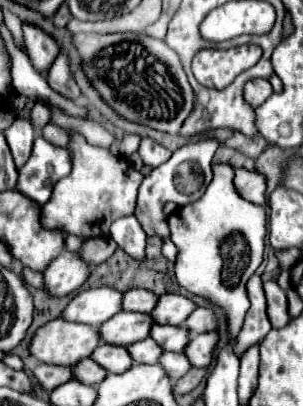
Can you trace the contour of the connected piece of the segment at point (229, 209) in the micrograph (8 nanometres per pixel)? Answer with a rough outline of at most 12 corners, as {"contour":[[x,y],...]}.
{"contour":[[215,162],[167,220],[177,282],[225,308],[231,346],[263,262],[267,210]]}

